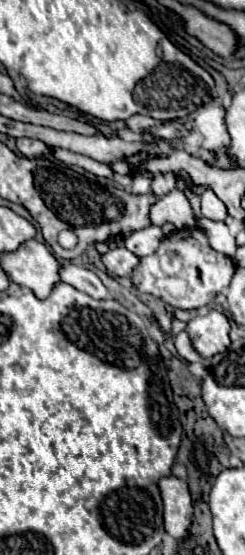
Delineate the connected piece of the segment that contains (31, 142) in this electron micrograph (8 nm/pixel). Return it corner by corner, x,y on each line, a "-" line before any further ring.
18,139
16,141
18,145
18,151
28,157
28,159
34,159
34,157
52,157
52,149
48,145
44,145
42,141
36,141
36,139

